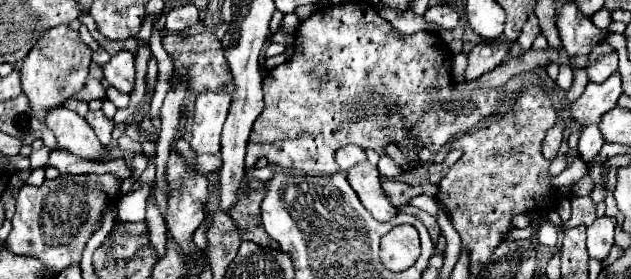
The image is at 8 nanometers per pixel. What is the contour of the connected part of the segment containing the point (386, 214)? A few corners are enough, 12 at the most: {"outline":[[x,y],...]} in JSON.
{"outline":[[353,165],[347,179],[357,197],[379,221],[397,209],[381,189],[377,167]]}

